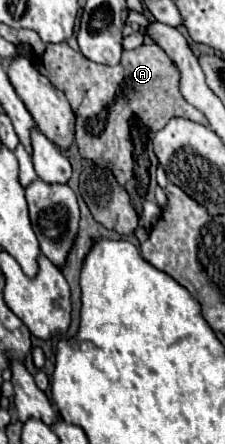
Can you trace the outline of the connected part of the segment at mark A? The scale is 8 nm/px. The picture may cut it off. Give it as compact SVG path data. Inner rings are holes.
M24 29L22 35L24 43L32 45L36 53L42 51L38 57L40 69L44 69L48 79L60 91L64 91L66 99L72 105L72 111L76 115L76 145L80 155L98 165L112 163L112 171L122 185L126 185L126 181L132 177L132 143L128 127L128 119L132 115L138 115L144 125L152 127L154 133L160 131L172 117L184 117L208 125L206 117L182 99L178 89L178 67L170 63L170 57L156 43L124 51L122 63L118 63L116 67L108 67L88 61L82 53L68 47L68 43L46 45L32 29ZM142 95L146 95L146 99L142 99ZM132 99L142 99L142 111L132 111L132 107L128 105L128 101Z

